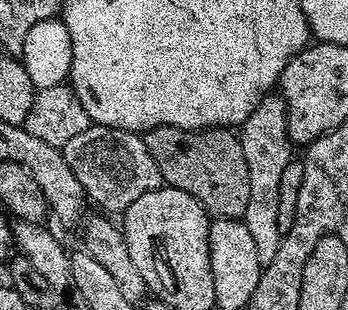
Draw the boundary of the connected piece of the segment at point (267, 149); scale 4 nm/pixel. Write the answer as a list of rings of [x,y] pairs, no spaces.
[[[273,92],[266,94],[251,116],[241,123],[239,137],[250,174],[250,195],[243,220],[247,224],[247,232],[251,232],[255,240],[255,252],[259,252],[259,260],[264,264],[275,260],[275,252],[279,252],[279,176],[294,157],[294,147],[290,143],[285,123],[284,100]]]

